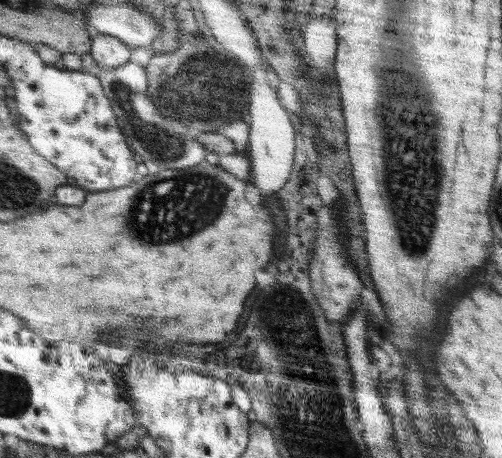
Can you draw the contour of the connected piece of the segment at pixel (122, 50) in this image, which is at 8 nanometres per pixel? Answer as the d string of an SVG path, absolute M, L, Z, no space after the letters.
M96 35L92 38L90 50L98 67L115 71L129 61L130 46L121 39L109 35Z

